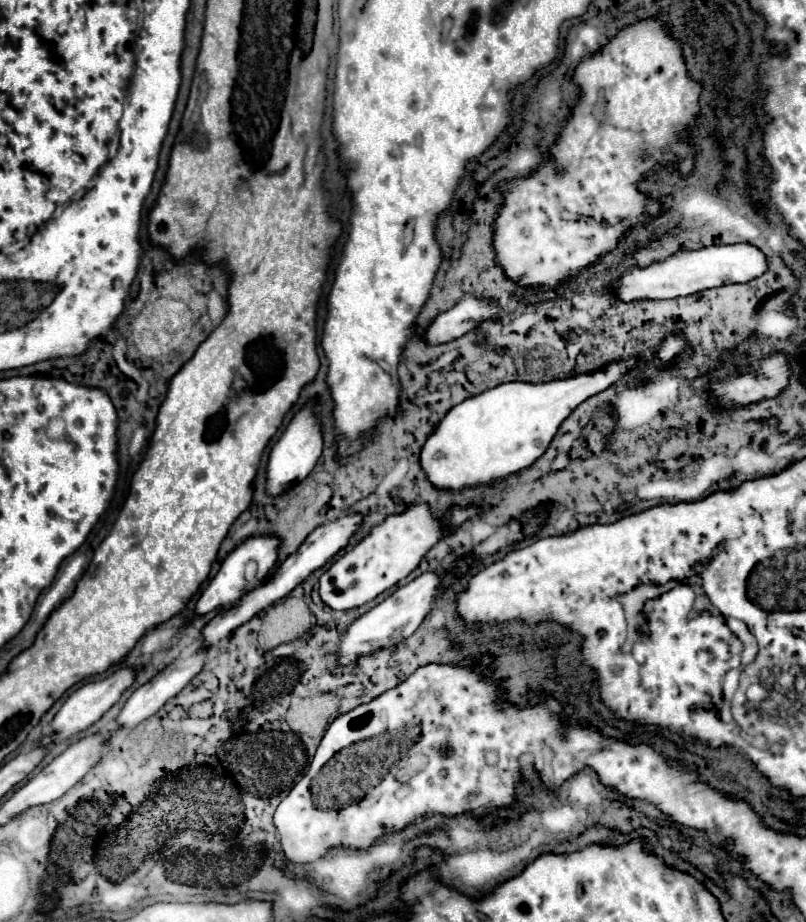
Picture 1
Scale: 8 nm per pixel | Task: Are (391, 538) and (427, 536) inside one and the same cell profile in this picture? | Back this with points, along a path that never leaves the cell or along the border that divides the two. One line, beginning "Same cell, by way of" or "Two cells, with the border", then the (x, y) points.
Same cell, by way of (409, 537)

